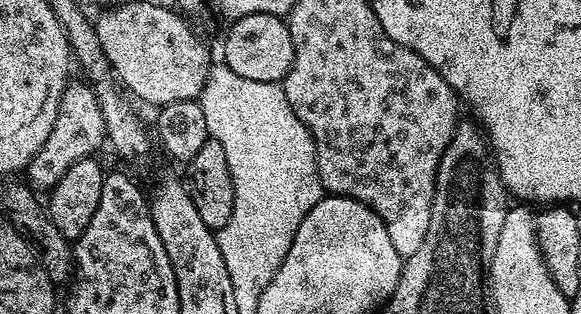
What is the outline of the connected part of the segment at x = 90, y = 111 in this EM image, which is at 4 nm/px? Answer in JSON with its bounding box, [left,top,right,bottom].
[24,83,107,190]

